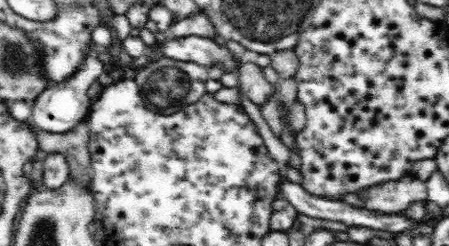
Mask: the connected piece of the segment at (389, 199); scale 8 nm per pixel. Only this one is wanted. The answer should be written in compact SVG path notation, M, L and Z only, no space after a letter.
M408 174L398 180L368 186L356 194L364 209L384 215L402 215L413 202L427 200L427 186L425 181Z

